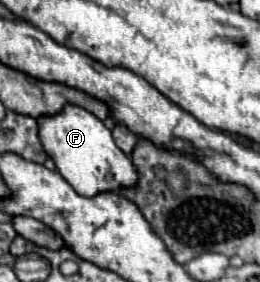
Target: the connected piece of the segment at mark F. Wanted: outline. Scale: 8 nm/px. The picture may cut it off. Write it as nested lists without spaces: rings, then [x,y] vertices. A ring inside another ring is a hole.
[[[65,104],[63,110],[53,116],[39,116],[37,124],[39,140],[47,156],[79,194],[97,194],[97,190],[117,190],[119,186],[137,184],[137,172],[133,170],[131,158],[117,148],[111,130],[95,114],[81,106]],[[107,172],[111,172],[113,178],[107,178]]]

